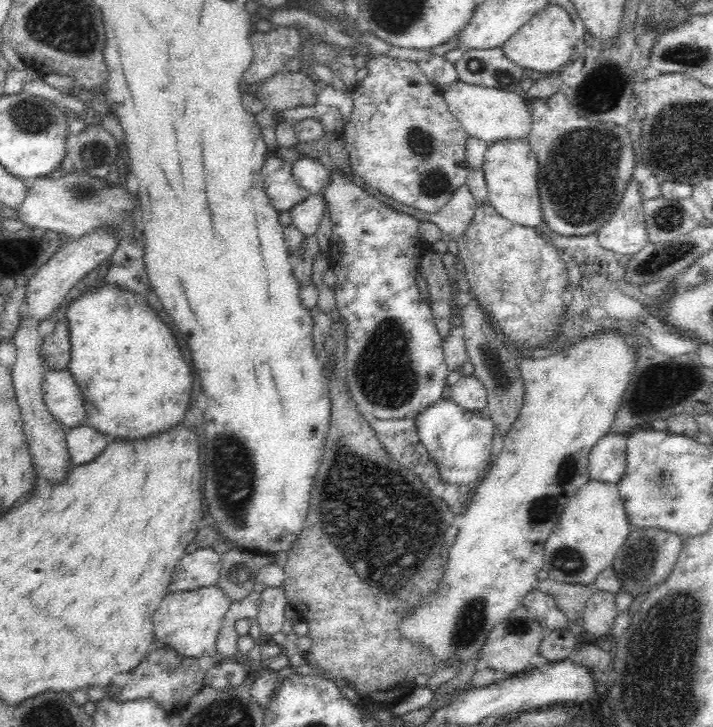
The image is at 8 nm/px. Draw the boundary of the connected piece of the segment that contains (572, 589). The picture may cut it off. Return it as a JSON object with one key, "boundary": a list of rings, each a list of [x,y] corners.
{"boundary":[[[552,578],[540,581],[537,590],[553,596],[568,620],[576,623],[580,621],[586,602],[596,591],[592,586],[569,584]]]}

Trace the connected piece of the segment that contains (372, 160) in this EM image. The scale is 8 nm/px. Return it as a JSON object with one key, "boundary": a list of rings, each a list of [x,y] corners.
{"boundary":[[[377,55],[365,68],[367,76],[351,90],[354,109],[343,129],[353,172],[363,178],[367,188],[375,190],[381,199],[400,208],[439,212],[450,202],[453,192],[466,184],[469,166],[465,152],[466,140],[470,136],[448,111],[440,88],[428,80],[411,60]]]}

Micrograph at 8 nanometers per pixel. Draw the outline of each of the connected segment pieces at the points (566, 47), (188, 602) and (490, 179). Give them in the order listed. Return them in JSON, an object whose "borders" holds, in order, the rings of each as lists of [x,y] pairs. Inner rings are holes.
{"borders":[[[[550,2],[539,13],[536,13],[510,40],[503,44],[503,51],[508,60],[518,64],[527,72],[536,71],[544,74],[559,72],[570,62],[580,30],[573,25],[570,15],[560,5]]],[[[216,585],[195,590],[167,593],[154,612],[153,624],[156,642],[164,642],[184,656],[212,657],[216,652],[216,639],[231,606],[230,599]]],[[[527,138],[504,140],[488,144],[483,162],[489,203],[500,216],[514,224],[535,227],[542,223],[542,208],[538,196],[538,161]]]]}

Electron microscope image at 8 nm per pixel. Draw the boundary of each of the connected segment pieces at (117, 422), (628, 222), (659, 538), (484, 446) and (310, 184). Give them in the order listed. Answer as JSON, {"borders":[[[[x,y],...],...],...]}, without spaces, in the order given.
{"borders":[[[[112,284],[69,299],[65,316],[71,342],[68,369],[84,397],[86,424],[112,438],[138,440],[182,422],[190,404],[191,365],[179,335],[161,320],[163,314],[158,314],[130,290]]],[[[632,175],[619,208],[596,231],[602,247],[616,253],[618,257],[630,257],[649,243],[642,202],[639,182]]],[[[657,528],[632,530],[612,564],[614,573],[621,581],[622,591],[630,593],[635,599],[664,584],[680,558],[682,546],[684,540],[680,539],[680,535],[672,532]]],[[[441,396],[434,404],[430,404],[415,419],[416,433],[418,433],[418,442],[426,447],[432,462],[438,467],[440,480],[448,484],[455,484],[458,487],[466,485],[471,490],[480,482],[485,472],[492,464],[491,444],[496,435],[495,424],[488,414],[482,412],[470,412],[462,408],[451,398]]],[[[301,156],[292,163],[294,180],[311,195],[322,194],[329,179],[329,170],[317,158]]]]}

